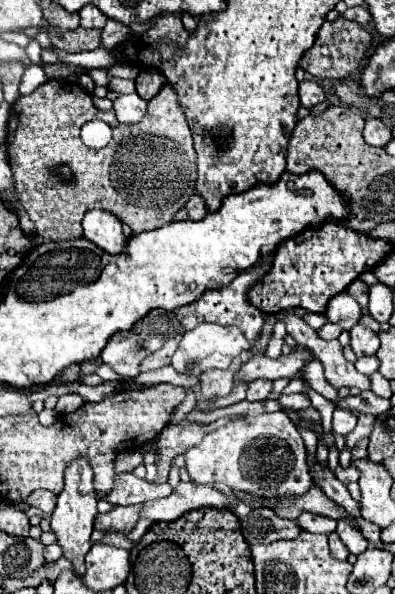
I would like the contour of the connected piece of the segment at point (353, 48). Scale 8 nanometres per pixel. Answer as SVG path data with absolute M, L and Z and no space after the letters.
M339 17L333 23L325 21L317 33L315 45L301 57L299 67L319 79L345 79L361 67L361 61L365 57L365 51L369 49L369 43L371 43L371 35L359 23L347 21L343 17Z

